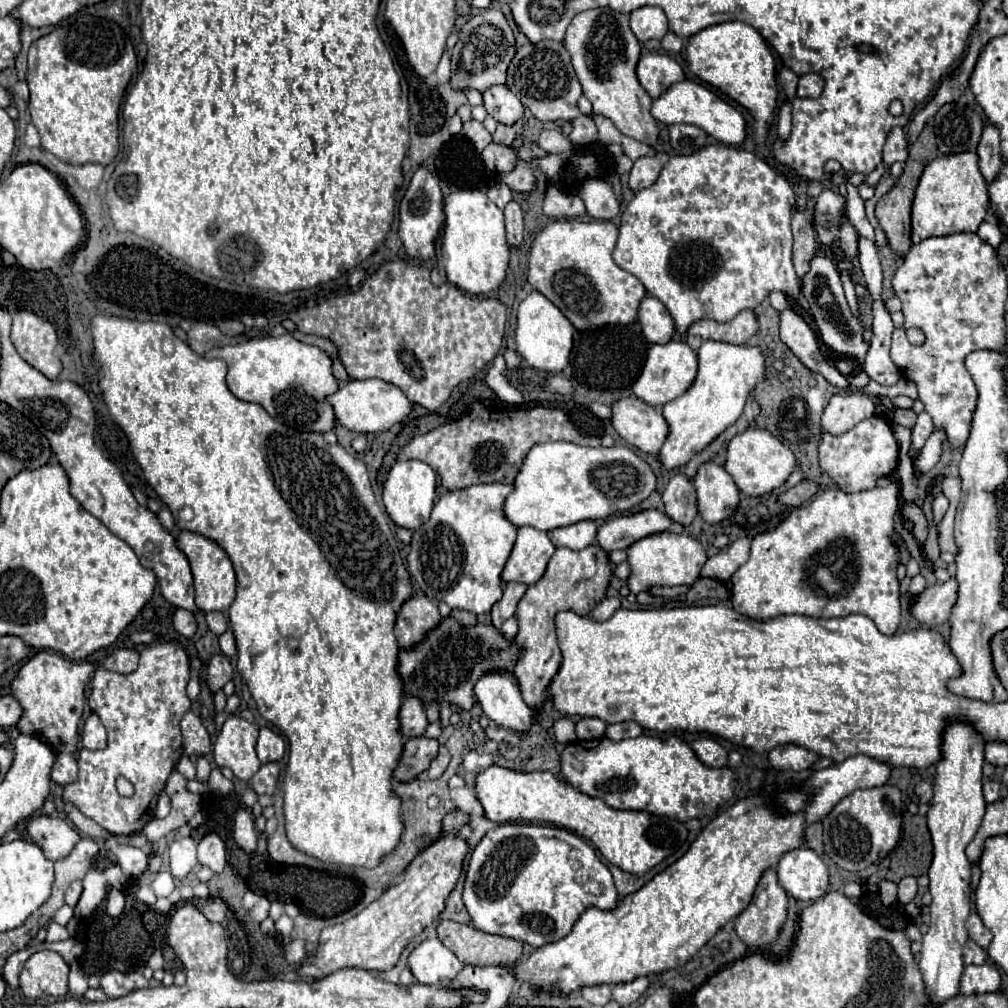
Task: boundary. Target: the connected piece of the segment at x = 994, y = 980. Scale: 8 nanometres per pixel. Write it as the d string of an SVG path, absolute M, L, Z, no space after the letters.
M970 964L964 968L960 978L960 992L962 994L986 994L996 992L1000 988L1000 972L994 964Z

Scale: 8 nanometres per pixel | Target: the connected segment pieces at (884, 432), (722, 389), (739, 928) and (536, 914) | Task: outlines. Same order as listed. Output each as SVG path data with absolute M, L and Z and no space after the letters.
M874 414L840 436L824 432L818 452L820 468L838 484L842 492L862 492L874 488L878 478L888 476L890 470L896 468L898 442L892 434L890 418L886 418L884 414Z
M704 342L698 350L698 374L694 384L676 400L662 406L668 422L668 438L658 452L658 462L666 470L682 468L694 454L704 450L718 434L734 424L752 388L764 378L764 356L760 348L734 346L726 342Z
M766 870L758 882L758 894L766 892L766 906L758 906L756 900L750 902L750 906L736 916L734 928L738 936L750 946L768 946L778 938L778 930L782 928L786 920L786 908L788 908L788 894L778 884L776 870Z
M514 822L500 824L478 842L468 864L462 900L474 928L540 948L564 938L586 908L596 906L600 910L612 910L616 906L618 892L610 870L598 858L594 848L590 848L580 836L558 826Z

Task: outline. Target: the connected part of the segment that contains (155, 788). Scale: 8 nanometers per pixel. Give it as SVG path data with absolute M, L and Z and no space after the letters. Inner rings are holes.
M154 638L140 650L140 664L132 674L116 674L98 668L92 678L90 710L98 714L106 732L108 746L104 750L82 750L78 756L78 782L64 786L64 798L70 800L84 816L98 822L104 830L116 836L128 836L140 832L152 818L156 810L158 796L182 756L182 734L180 718L190 710L190 698L186 696L186 684L190 680L190 658L184 646L174 644L172 640ZM118 776L124 776L134 786L134 796L120 796L114 782Z

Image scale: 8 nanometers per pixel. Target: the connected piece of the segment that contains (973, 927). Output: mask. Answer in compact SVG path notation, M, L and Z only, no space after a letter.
M972 912L972 914L968 916L966 930L968 930L970 938L972 938L978 946L982 946L982 948L988 948L988 944L992 942L992 932L982 924L982 920L980 920L980 916L978 916L976 912Z

